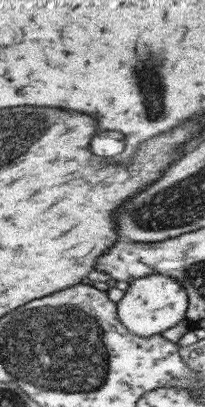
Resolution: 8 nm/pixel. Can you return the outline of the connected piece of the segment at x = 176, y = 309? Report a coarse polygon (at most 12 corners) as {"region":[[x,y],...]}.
{"region":[[164,274],[124,287],[126,328],[150,338],[188,318],[188,290]]}

